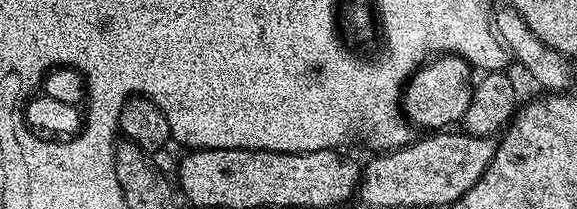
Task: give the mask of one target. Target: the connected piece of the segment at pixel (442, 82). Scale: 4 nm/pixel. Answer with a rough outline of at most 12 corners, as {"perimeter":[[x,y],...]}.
{"perimeter":[[439,55],[402,92],[425,130],[459,123],[474,80],[464,58]]}

